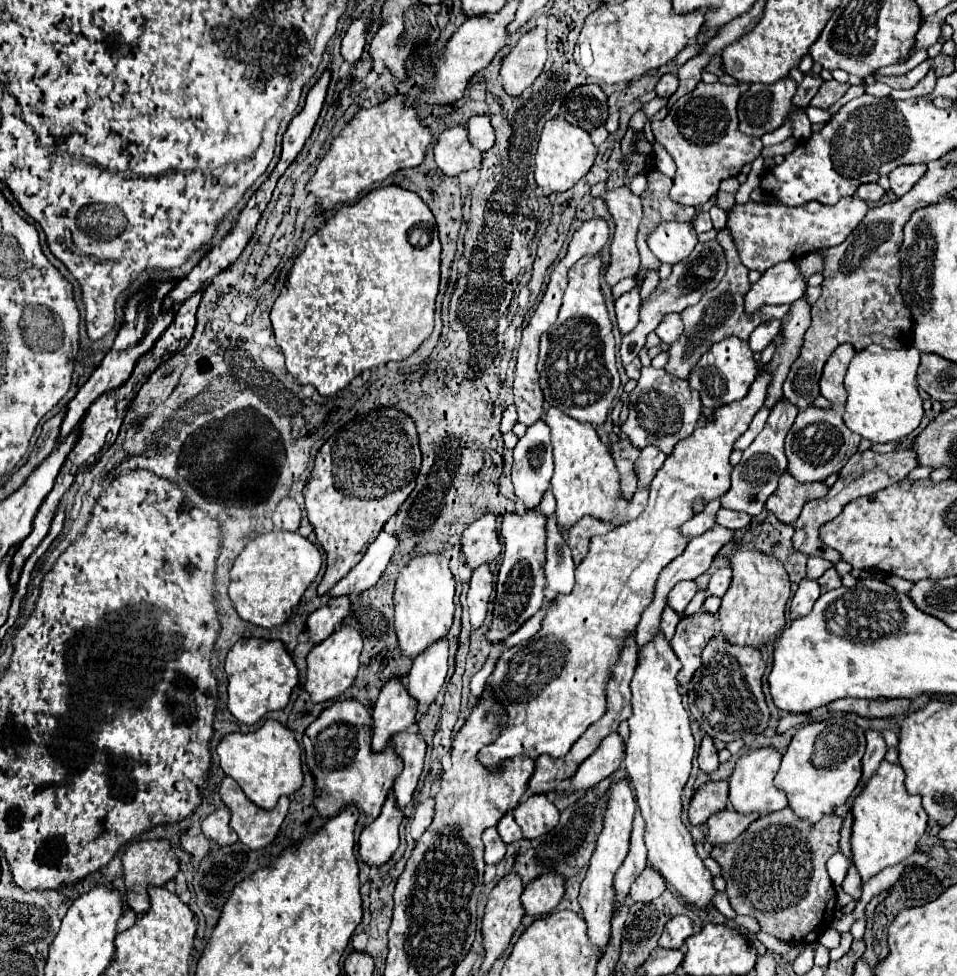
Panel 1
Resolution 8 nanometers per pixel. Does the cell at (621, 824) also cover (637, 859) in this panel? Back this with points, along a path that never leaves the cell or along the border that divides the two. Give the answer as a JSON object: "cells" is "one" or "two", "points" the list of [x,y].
{"cells":"two","points":[[615,909],[614,876],[616,876],[617,871],[627,858],[632,833],[632,822],[637,811]]}

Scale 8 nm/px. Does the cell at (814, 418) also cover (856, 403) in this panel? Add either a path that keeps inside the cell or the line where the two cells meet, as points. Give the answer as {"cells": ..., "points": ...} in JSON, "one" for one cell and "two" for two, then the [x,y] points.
{"cells":"two","points":[[843,409],[842,416],[845,425],[851,431],[858,433],[858,436],[862,438]]}

